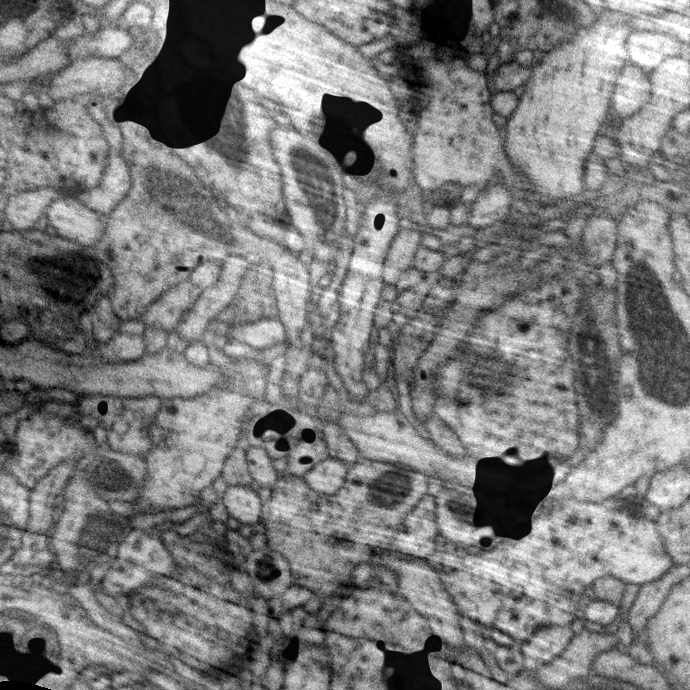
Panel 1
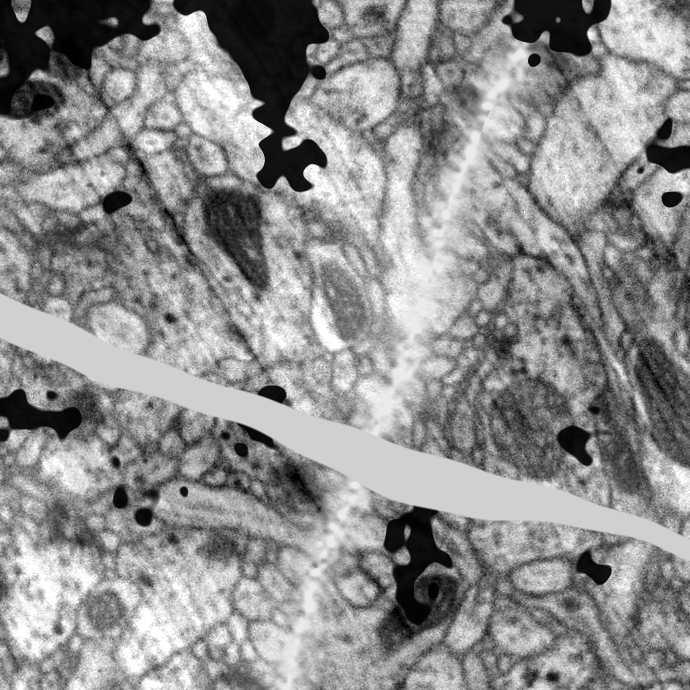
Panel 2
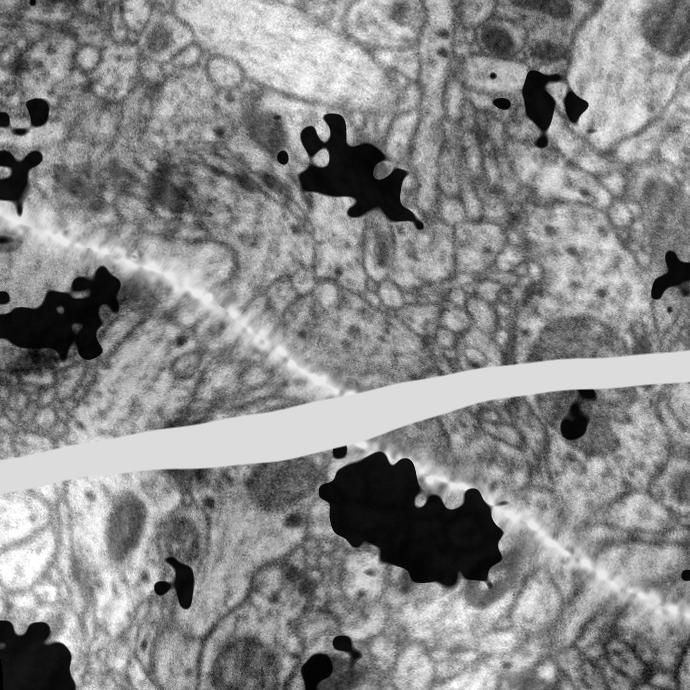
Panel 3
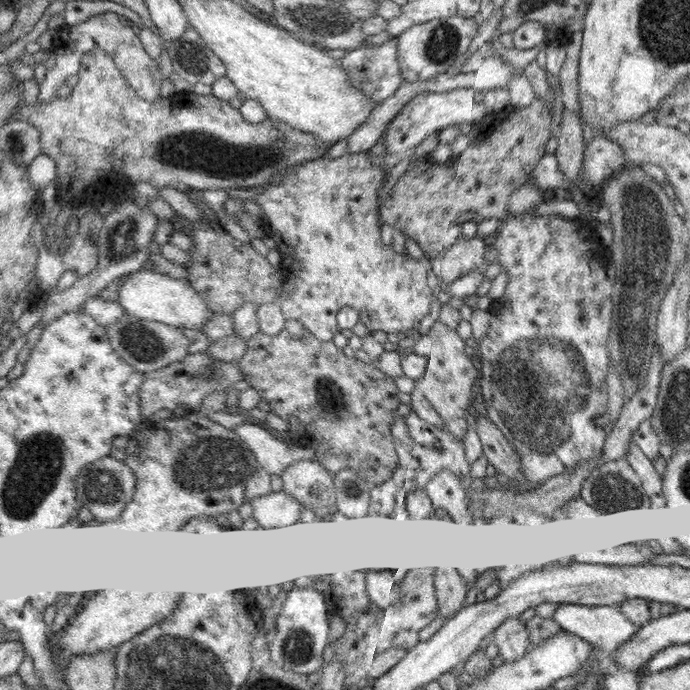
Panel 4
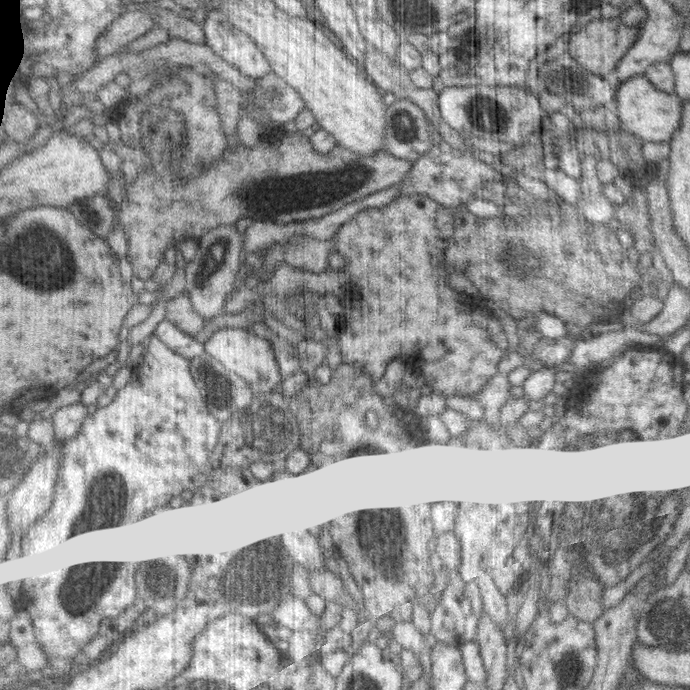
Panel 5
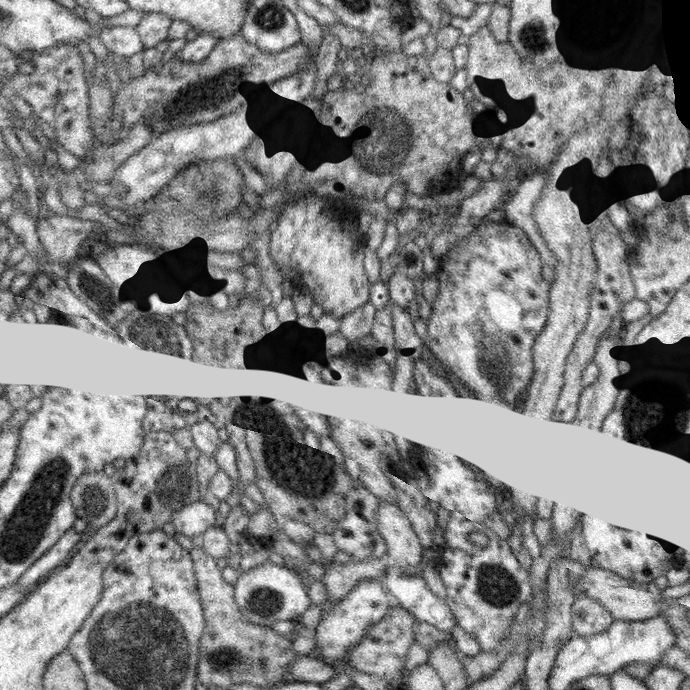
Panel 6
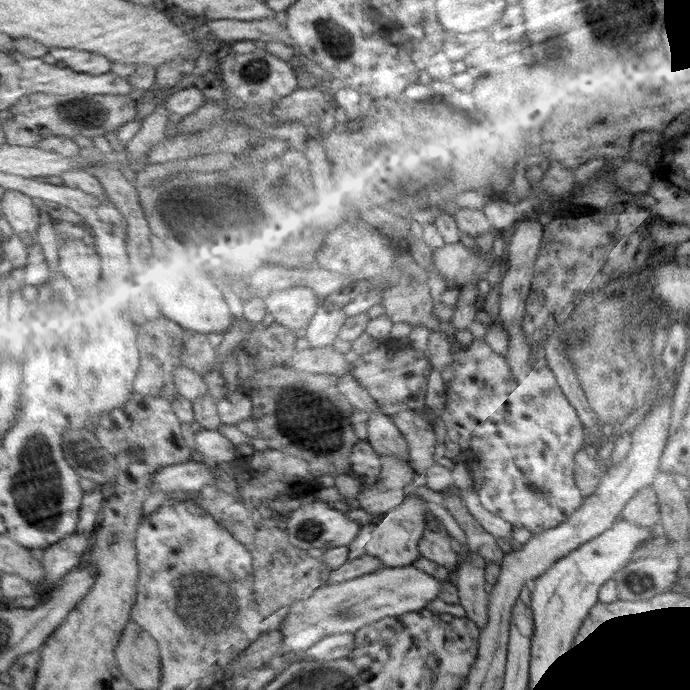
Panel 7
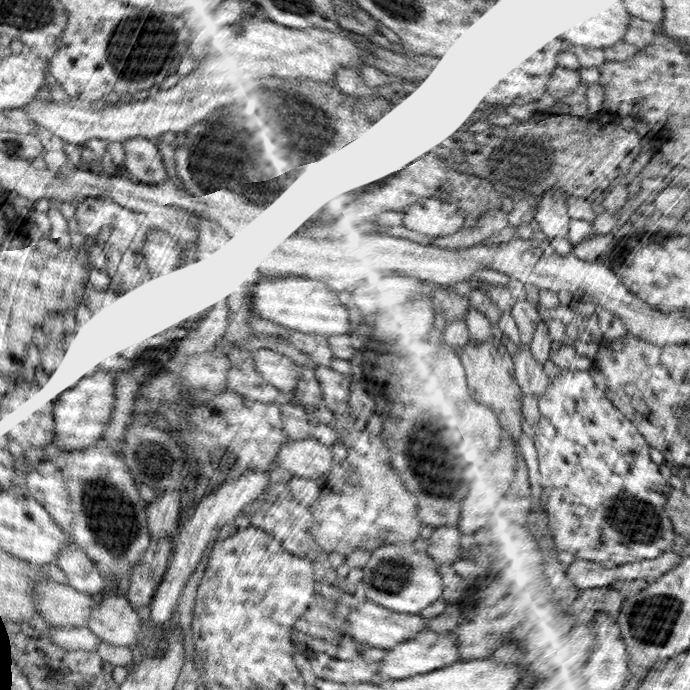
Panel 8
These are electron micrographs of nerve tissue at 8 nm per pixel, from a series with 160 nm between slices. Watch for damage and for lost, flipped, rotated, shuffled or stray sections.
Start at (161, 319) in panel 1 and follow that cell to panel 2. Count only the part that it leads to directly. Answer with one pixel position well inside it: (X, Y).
(196, 421)

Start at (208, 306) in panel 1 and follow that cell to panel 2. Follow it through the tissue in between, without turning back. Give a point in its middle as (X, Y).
(196, 460)

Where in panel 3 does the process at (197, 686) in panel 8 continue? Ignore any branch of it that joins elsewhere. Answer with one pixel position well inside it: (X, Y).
(175, 664)

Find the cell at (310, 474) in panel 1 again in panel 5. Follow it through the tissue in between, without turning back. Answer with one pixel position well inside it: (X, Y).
(449, 679)

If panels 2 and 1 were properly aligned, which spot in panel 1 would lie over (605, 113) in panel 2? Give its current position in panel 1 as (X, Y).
(583, 52)

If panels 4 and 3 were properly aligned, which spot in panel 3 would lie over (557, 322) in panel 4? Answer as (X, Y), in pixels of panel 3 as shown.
(600, 298)

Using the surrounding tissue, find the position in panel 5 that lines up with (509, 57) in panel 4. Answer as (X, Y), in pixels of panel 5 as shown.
(570, 185)

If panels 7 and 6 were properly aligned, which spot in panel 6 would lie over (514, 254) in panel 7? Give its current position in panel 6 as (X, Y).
(447, 248)

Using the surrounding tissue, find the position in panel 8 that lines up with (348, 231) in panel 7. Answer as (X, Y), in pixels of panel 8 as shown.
(437, 206)

